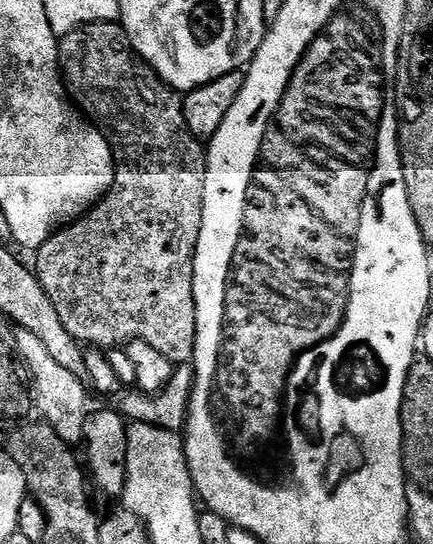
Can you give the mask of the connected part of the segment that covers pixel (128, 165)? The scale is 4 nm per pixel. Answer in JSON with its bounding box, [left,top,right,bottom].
[34,22,208,365]

